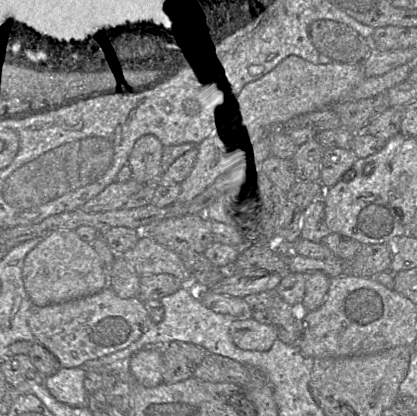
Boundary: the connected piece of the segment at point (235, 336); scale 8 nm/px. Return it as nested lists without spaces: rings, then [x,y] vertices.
[[[253,317],[236,318],[229,329],[233,343],[242,350],[268,351],[278,338],[272,324],[263,324]]]

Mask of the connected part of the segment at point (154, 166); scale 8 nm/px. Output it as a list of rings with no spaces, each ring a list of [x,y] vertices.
[[[145,135],[135,144],[128,164],[132,169],[132,179],[147,184],[161,176],[161,162],[164,146],[154,135]]]

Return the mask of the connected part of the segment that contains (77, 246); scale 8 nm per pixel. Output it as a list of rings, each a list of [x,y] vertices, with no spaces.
[[[72,229],[56,230],[42,238],[38,246],[25,259],[23,281],[32,305],[37,306],[64,303],[99,293],[108,287],[107,275],[102,266],[100,256],[94,249],[93,244],[84,241],[77,234],[76,230]]]

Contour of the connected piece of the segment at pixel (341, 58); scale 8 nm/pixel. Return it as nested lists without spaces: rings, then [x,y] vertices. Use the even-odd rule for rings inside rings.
[[[334,20],[313,21],[309,37],[320,54],[337,63],[362,64],[371,51],[366,39],[357,31]]]

